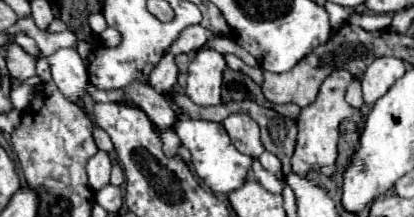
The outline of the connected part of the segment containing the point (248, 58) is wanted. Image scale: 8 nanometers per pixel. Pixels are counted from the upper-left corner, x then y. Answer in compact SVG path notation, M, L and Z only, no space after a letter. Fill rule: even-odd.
M216 38L216 40L208 40L204 46L210 46L222 54L236 54L238 58L242 58L248 66L258 66L256 58L252 54L248 54L246 50L242 50L242 46L238 46L234 42L234 38Z

